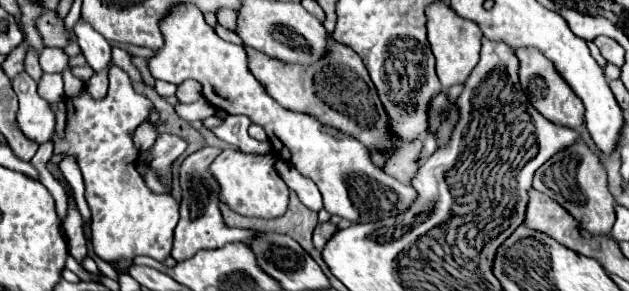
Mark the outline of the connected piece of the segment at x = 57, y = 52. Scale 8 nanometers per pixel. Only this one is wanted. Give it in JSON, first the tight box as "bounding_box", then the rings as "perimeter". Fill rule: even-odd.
{"bounding_box":[40,47,68,73],"perimeter":[[[46,47],[40,53],[40,67],[44,73],[62,73],[68,67],[68,55],[60,47]]]}

